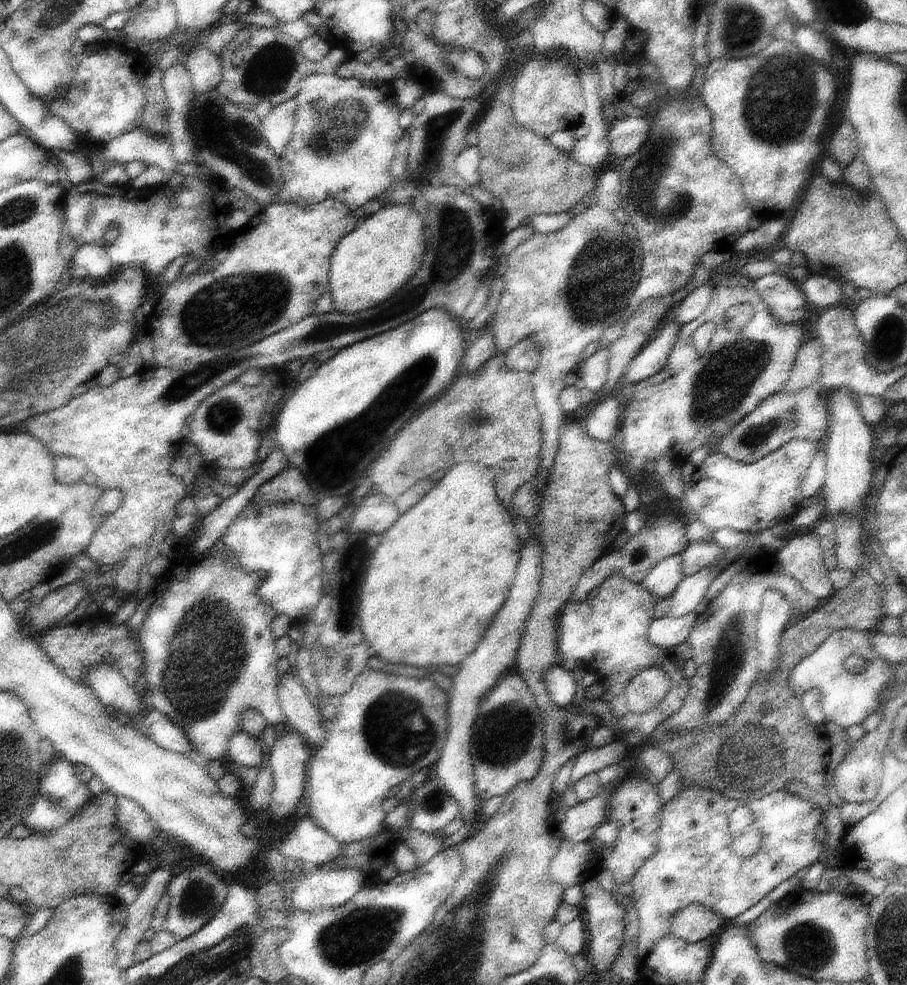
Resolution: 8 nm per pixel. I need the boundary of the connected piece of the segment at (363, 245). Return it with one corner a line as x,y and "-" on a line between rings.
387,204
373,216
359,216
357,228
343,236
335,248
329,272
329,292
335,310
357,314
379,306
415,276
427,250
427,220
409,204

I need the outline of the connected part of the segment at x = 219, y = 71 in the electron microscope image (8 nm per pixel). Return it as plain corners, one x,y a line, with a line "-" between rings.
205,44
195,46
195,50
187,56
185,68
189,70
193,90
197,94
209,92
223,82
223,64
221,58
215,56

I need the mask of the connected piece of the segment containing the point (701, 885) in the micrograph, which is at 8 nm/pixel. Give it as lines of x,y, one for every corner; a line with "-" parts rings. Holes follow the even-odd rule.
691,786
685,790
679,790
679,794
663,806
661,812
661,828
659,828
659,846
651,858
645,860
645,864
639,868
639,872
633,876
631,886
631,902
637,908
639,916
639,932
637,932
637,962
653,950
653,946
669,934
671,918
689,904
701,904
703,908
715,910
727,920
733,920
753,904
757,904
765,894
769,894
775,886
779,886
783,880
791,878
801,868
811,868
821,856
825,854
825,842
819,842
815,838
815,826
823,822
823,812
807,800
801,800
797,794
791,794
787,790
771,792
759,800
751,802
735,802
727,800
723,794
715,790
705,790
701,786
-
763,832
761,850
755,852
751,858
741,858
733,852
731,840
733,836

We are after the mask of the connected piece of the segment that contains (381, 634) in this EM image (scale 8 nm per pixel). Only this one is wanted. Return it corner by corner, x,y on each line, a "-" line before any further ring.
479,462
453,466
417,506
401,514
383,534
379,548
367,564
359,620
371,654
383,662
409,664
425,670
447,664
459,666
471,656
503,608
517,576
523,542
517,538
513,524
513,516
503,508
495,492
495,478
487,466

